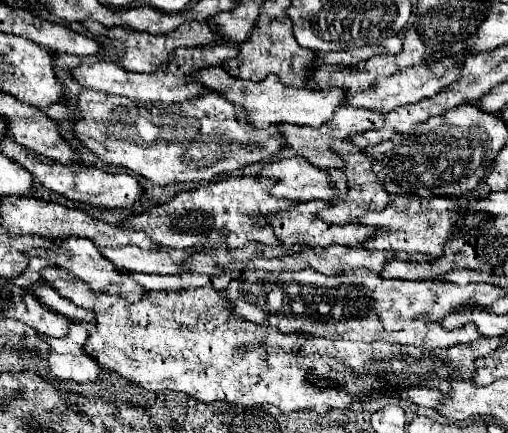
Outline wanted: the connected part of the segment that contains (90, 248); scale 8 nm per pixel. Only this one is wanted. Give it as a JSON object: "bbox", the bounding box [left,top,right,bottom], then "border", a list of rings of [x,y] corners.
{"bbox":[40,238,146,302],"border":[[[68,238],[66,242],[58,242],[58,246],[48,248],[48,250],[40,250],[40,256],[46,254],[58,268],[64,268],[66,272],[78,276],[80,280],[84,280],[94,292],[104,292],[104,294],[116,294],[120,298],[124,298],[126,302],[136,302],[142,300],[146,290],[132,278],[130,272],[118,270],[108,258],[104,258],[96,244],[88,238]]]}

